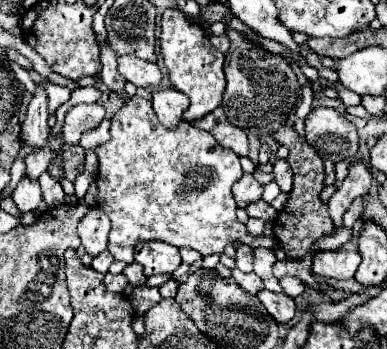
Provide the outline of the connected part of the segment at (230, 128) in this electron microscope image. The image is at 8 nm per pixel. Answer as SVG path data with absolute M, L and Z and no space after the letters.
M216 108L202 120L194 120L192 126L200 130L208 130L220 144L234 150L238 156L248 156L248 136L246 130L236 128L222 112L222 108Z

